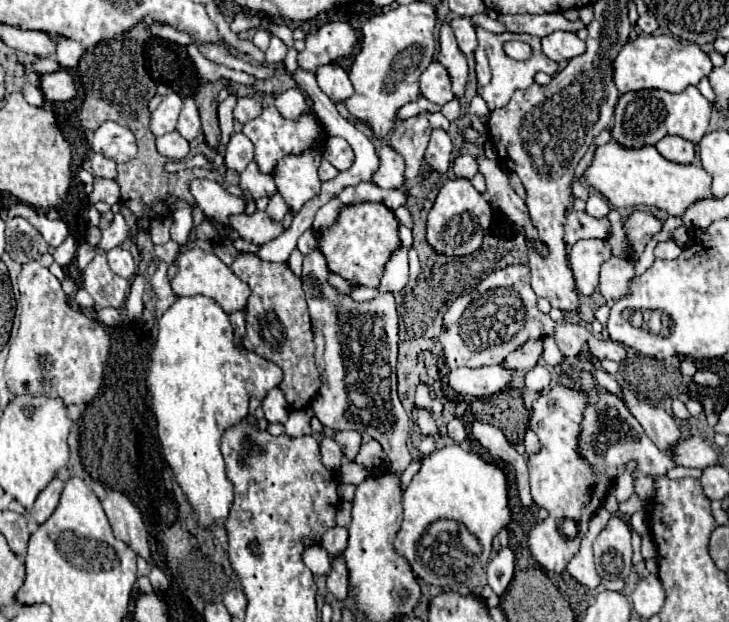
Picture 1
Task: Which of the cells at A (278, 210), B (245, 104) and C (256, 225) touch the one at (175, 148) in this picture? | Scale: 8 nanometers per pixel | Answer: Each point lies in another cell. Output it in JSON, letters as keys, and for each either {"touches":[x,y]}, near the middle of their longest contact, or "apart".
{"A":"apart","B":"apart","C":"apart"}

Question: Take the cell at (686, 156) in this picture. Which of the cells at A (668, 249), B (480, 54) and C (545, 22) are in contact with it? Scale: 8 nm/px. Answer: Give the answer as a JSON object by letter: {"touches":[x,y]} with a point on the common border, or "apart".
{"A":"apart","B":"apart","C":"apart"}

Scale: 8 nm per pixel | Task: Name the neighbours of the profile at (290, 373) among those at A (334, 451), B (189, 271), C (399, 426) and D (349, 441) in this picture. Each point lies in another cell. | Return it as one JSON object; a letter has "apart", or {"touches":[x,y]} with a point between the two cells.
{"A":"apart","B":{"touches":[245,283]},"C":{"touches":[313,340]},"D":"apart"}

